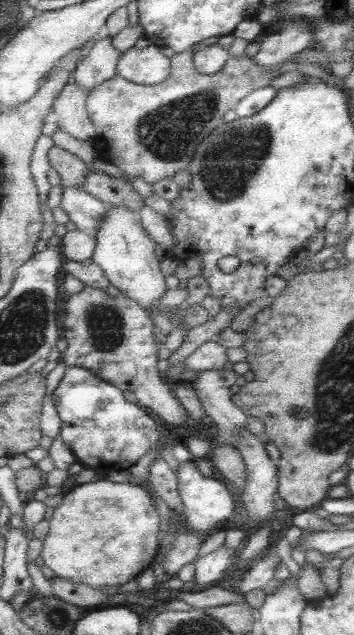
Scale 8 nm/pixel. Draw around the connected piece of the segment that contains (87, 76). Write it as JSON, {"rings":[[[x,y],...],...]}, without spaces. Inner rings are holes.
{"rings":[[[111,37],[93,39],[93,46],[83,55],[75,69],[75,82],[89,92],[106,80],[111,80],[117,75],[115,68],[120,56],[121,53],[111,45]]]}

